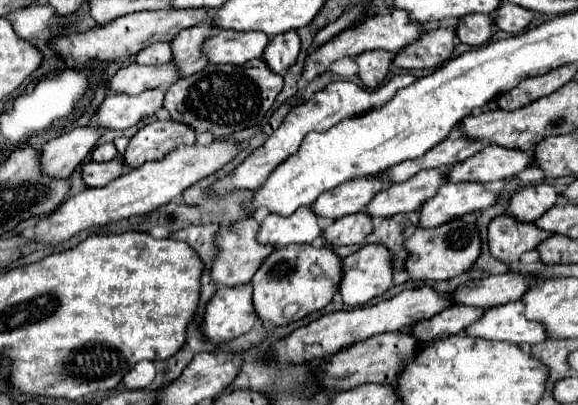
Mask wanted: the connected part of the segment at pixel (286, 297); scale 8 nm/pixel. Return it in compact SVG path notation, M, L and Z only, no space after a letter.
M313 245L277 247L277 249L261 263L261 267L257 269L257 273L255 273L253 279L251 279L255 313L257 313L257 317L259 317L261 321L271 321L273 325L285 325L285 323L289 323L289 319L285 321L285 319L281 317L283 307L289 305L289 303L297 303L297 305L299 305L299 311L291 317L291 321L299 321L299 319L307 317L309 313L323 309L323 307L333 299L333 295L337 293L339 281L341 281L341 259L339 259L329 247L319 247L319 249L313 247Z

